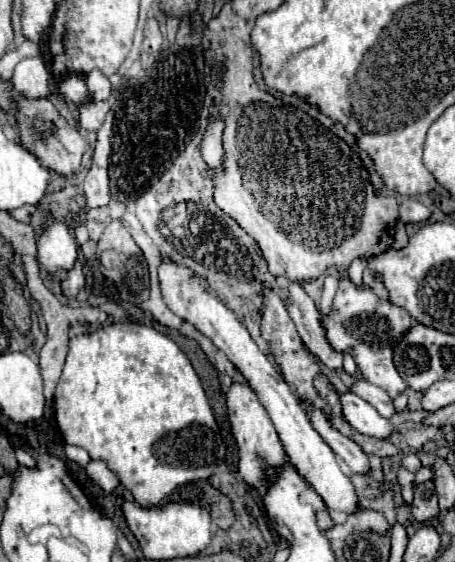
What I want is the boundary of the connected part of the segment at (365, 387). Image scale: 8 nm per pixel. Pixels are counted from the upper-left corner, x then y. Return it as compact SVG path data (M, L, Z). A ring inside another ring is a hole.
M355 379L355 383L351 385L351 391L353 391L355 395L359 395L361 399L365 399L367 403L371 403L371 405L379 411L381 417L389 419L389 417L395 413L391 397L389 397L381 387L377 387L377 385L371 385L371 383L365 381L365 379Z

